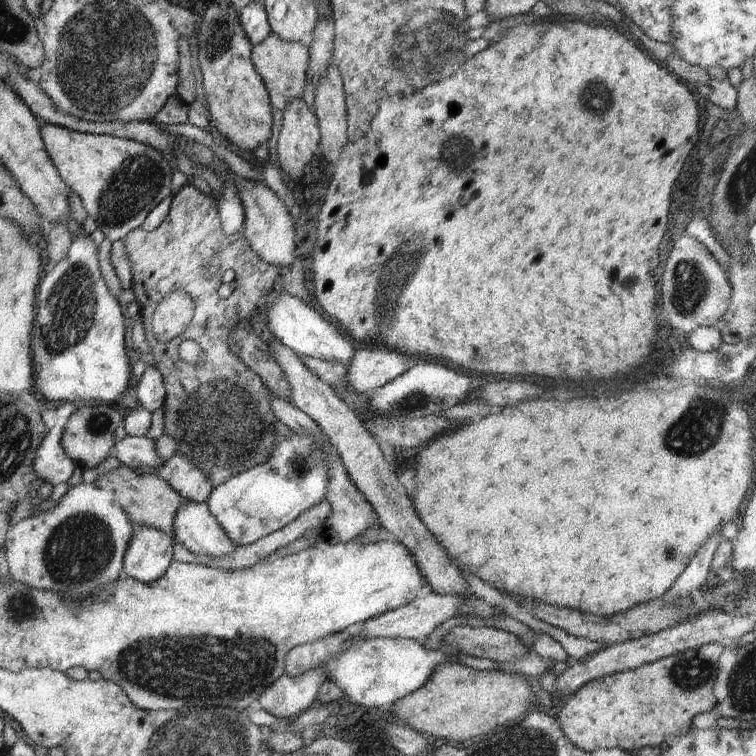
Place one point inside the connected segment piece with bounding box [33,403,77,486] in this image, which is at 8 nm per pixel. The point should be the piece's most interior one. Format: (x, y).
(51, 464)

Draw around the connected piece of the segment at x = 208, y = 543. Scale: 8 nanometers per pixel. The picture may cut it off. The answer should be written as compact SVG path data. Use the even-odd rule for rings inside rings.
M188 501L174 514L173 541L186 546L192 554L226 556L236 544L210 514L207 503Z

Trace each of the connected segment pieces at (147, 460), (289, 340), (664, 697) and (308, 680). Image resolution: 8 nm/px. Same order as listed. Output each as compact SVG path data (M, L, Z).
M126 435L124 439L115 442L116 460L121 465L139 471L153 471L160 463L155 442L146 436L133 437Z
M280 289L279 295L279 300L268 310L266 334L278 339L299 355L326 360L333 364L348 365L356 352L352 340L344 334L339 334L333 322L327 319L319 308L306 304L302 299L283 289Z
M710 643L666 656L635 669L590 680L580 686L558 712L558 724L566 738L584 752L621 748L630 753L648 746L659 746L668 736L687 734L697 714L710 712L718 704L712 688L718 676L717 663L724 650L725 644Z
M312 668L302 676L284 673L259 696L257 705L276 717L291 720L313 706L325 680L324 668Z

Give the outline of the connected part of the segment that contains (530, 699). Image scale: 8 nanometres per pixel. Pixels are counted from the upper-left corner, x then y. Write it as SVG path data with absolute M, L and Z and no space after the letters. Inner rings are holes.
M449 661L438 664L424 686L396 700L389 708L397 722L410 726L414 732L432 734L431 738L466 742L488 734L502 724L519 720L535 702L532 686L521 674L476 670Z

